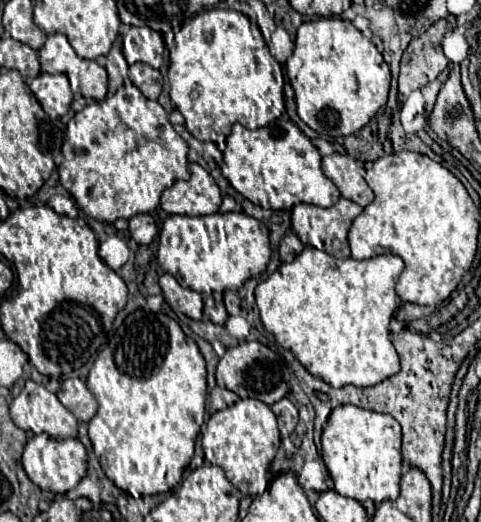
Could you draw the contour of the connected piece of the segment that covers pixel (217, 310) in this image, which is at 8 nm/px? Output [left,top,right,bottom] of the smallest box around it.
[203,297,227,325]

